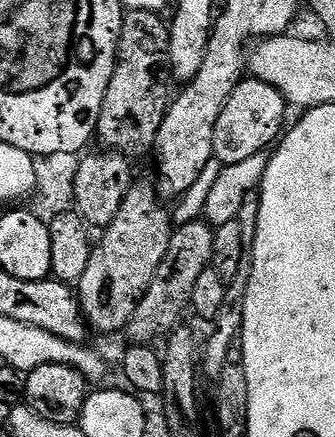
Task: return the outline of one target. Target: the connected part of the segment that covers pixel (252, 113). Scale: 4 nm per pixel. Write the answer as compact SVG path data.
M255 79L241 81L238 87L234 87L234 95L226 99L222 115L218 115L218 123L214 127L214 155L224 165L230 165L249 159L255 153L265 152L267 145L275 146L285 128L284 108L283 94L270 83Z

